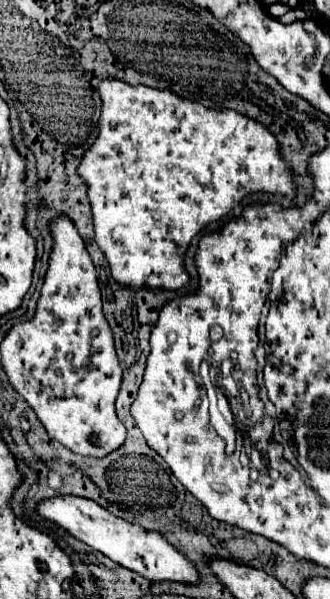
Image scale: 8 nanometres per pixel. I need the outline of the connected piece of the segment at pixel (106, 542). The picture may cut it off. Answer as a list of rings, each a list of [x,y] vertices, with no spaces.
[[[56,495],[50,499],[42,499],[36,511],[44,519],[64,527],[70,535],[84,541],[92,549],[104,553],[112,561],[140,573],[150,581],[164,581],[164,579],[182,581],[182,583],[198,581],[198,571],[194,569],[194,565],[182,553],[178,553],[170,543],[166,543],[162,535],[114,517],[110,511],[98,507],[98,503],[94,503],[92,499],[82,499],[78,495]]]

